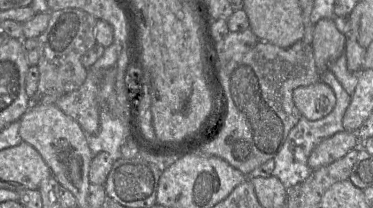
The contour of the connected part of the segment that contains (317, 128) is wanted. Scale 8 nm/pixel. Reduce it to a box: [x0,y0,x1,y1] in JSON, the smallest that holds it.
[272,70,351,190]

